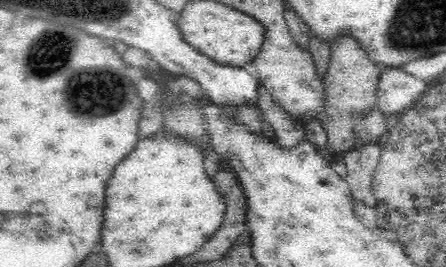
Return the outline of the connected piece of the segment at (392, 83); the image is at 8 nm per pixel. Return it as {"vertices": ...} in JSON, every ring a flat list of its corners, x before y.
{"vertices":[[386,67,377,86,376,108,384,119,391,121,427,89,425,82,400,71,398,67]]}

